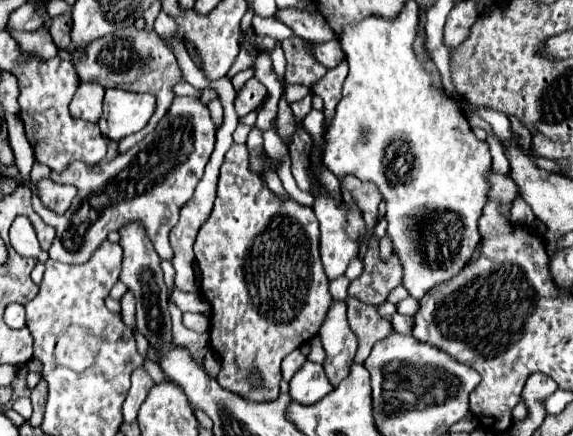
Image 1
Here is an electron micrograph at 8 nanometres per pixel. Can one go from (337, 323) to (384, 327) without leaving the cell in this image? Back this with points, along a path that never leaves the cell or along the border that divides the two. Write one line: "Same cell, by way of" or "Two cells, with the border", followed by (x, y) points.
Two cells, with the border (345, 300), (346, 314), (349, 322), (349, 327), (351, 327), (351, 331), (355, 333), (356, 338), (358, 339), (358, 349), (354, 358), (354, 362)

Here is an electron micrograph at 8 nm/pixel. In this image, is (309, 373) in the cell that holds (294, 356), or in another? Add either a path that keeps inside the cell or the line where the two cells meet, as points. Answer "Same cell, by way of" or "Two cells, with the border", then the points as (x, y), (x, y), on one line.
Two cells, with the border (289, 382), (293, 378), (293, 375), (295, 375), (295, 373), (303, 366), (303, 363), (305, 363), (305, 361), (308, 360)

